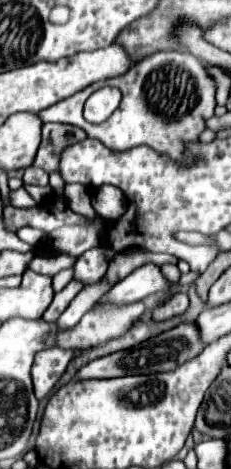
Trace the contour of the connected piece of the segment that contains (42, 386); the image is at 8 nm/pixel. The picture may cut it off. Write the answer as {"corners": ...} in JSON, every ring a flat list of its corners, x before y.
{"corners":[[49,348,49,350,41,350,35,356,35,364,31,370,33,376,33,386,35,386,35,396,39,400,43,400,53,386,57,384,57,380,63,376,67,364,73,358,73,350,67,348]]}

